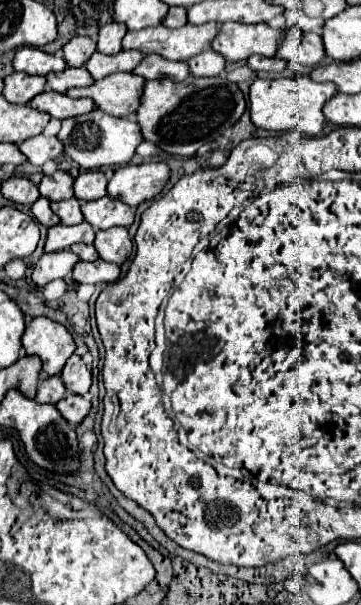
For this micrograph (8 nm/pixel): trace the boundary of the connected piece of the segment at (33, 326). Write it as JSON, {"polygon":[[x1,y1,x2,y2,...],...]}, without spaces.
{"polygon":[[33,318,21,336,21,344,25,354,35,354,43,362,43,372,47,376,59,374,67,362,67,358,75,352,75,342,69,330,53,322,51,318]]}

